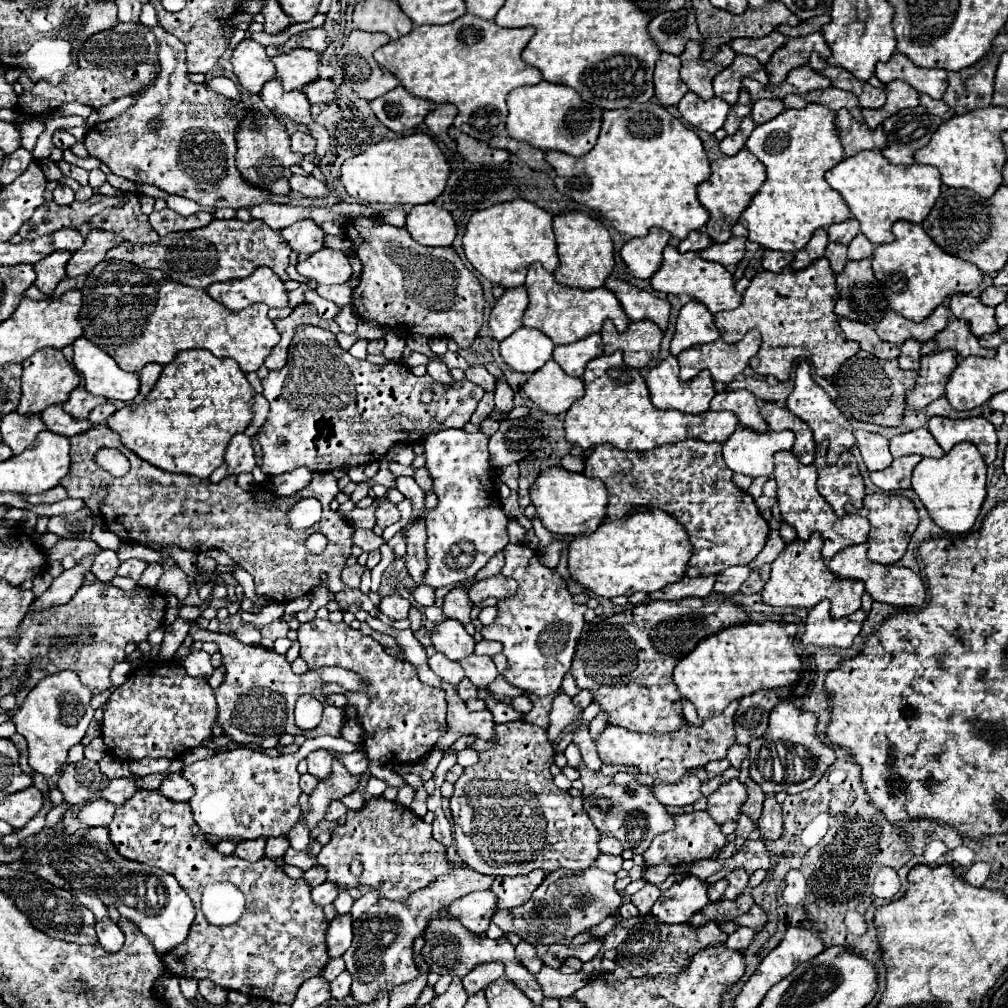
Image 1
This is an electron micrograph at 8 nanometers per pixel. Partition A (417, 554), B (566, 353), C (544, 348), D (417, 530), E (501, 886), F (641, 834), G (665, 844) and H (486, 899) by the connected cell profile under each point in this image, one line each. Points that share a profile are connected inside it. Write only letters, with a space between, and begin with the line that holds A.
A D
B
C
E
F
G
H

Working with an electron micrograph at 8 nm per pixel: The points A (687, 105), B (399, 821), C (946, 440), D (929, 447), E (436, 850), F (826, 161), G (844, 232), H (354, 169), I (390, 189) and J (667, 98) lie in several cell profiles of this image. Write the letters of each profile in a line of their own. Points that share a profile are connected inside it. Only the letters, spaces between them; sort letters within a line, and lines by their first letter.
A
B E
C
D
F
G
H I
J

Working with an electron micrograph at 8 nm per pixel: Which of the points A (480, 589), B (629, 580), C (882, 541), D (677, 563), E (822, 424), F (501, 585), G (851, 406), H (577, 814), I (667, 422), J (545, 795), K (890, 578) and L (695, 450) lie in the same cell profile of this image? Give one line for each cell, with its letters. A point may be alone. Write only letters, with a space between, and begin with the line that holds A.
A F
B D
C
E
G
H J
I
K
L

